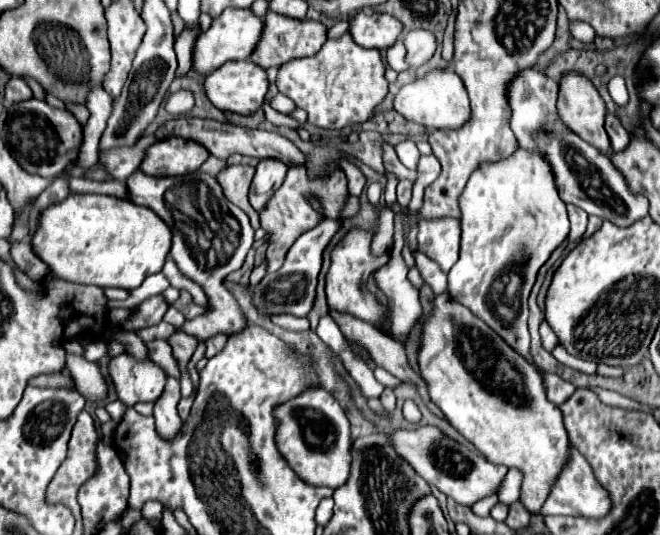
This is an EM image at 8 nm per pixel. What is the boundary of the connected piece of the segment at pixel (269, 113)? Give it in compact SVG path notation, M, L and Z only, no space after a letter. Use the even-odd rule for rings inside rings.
M264 104L264 106L262 106L262 110L264 110L266 120L268 120L268 122L272 122L272 124L276 124L276 126L288 126L288 128L296 128L296 126L298 126L298 122L296 122L296 120L292 120L292 118L290 118L290 116L286 116L286 114L280 114L280 112L272 110L268 104Z

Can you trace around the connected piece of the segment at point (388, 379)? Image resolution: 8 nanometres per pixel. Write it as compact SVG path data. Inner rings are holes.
M376 367L373 373L376 380L378 380L378 382L380 382L385 388L394 389L401 384L399 379L392 376L383 368Z

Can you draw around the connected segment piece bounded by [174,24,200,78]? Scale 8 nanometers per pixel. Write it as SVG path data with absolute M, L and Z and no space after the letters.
M200 25L194 30L184 30L175 38L174 50L177 56L178 67L176 78L184 76L191 68L191 53L196 35L200 33Z

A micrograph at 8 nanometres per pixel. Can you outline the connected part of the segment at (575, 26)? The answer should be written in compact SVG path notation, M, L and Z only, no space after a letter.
M574 20L574 22L570 22L570 34L576 38L576 40L580 40L580 42L592 42L594 40L594 36L596 36L596 32L594 32L594 28L590 26L590 24L586 24L586 22L580 22L580 20Z

